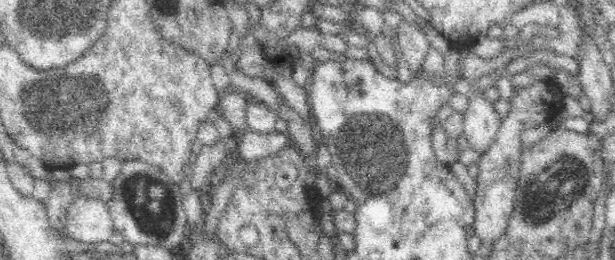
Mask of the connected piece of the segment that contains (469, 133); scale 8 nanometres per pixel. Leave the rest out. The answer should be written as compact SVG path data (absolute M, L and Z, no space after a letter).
M472 94L464 112L464 140L478 155L489 151L497 136L501 117L484 95Z

